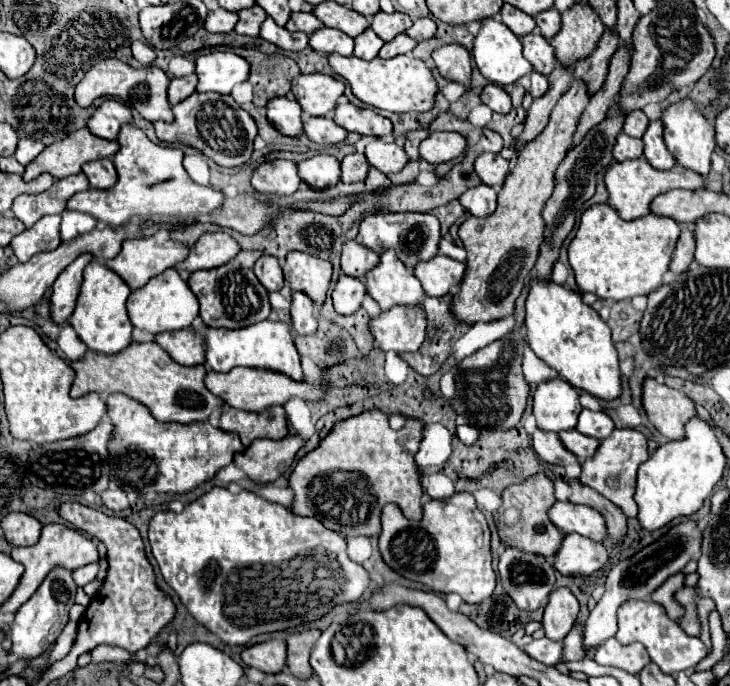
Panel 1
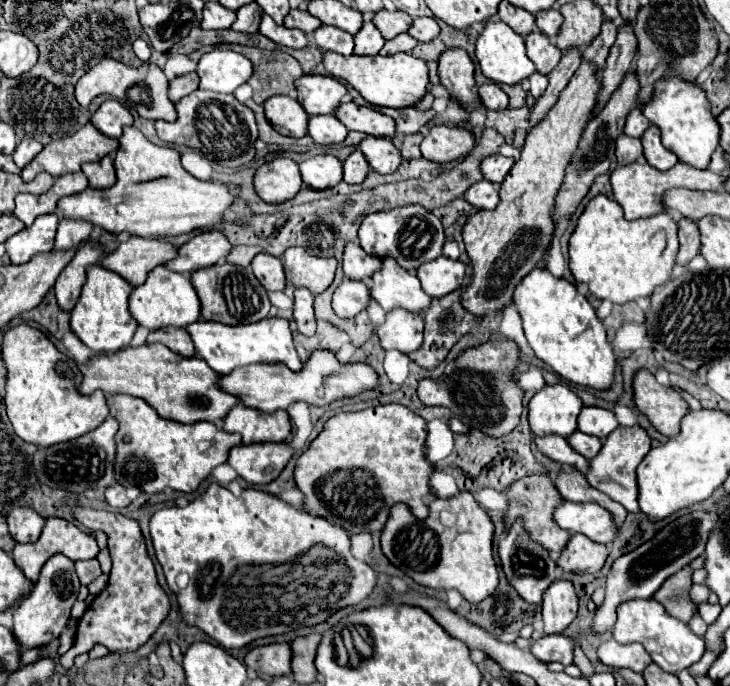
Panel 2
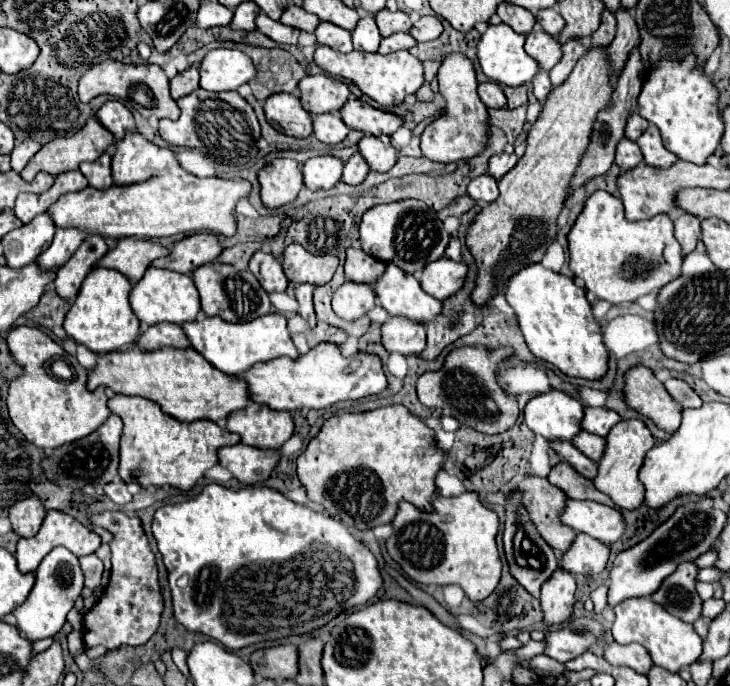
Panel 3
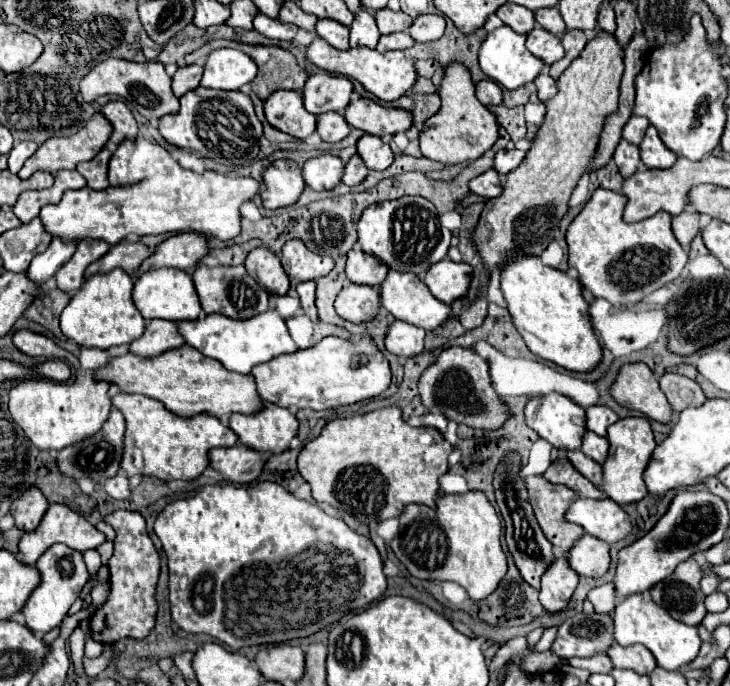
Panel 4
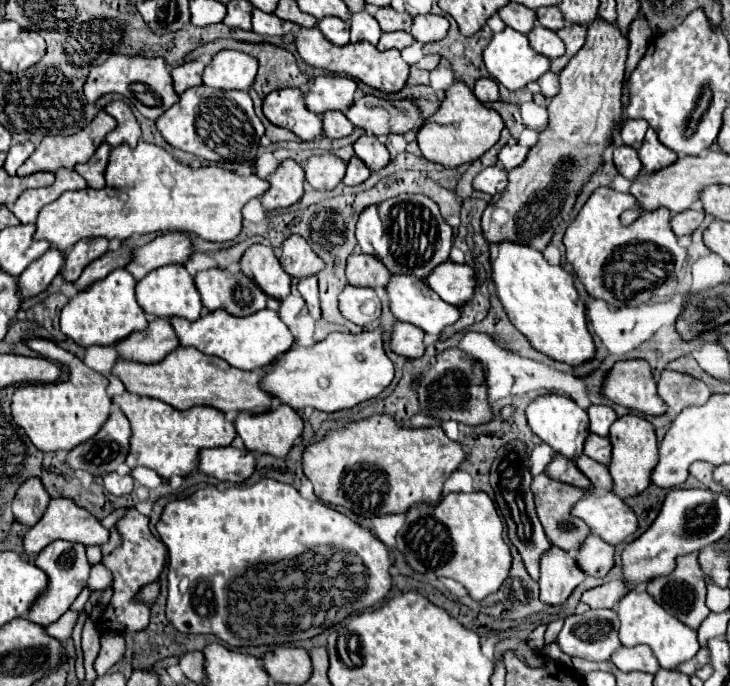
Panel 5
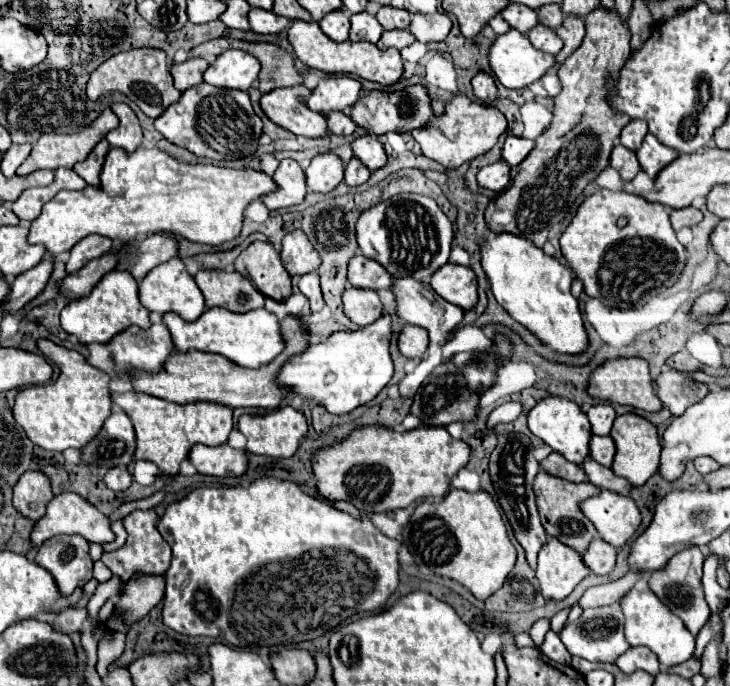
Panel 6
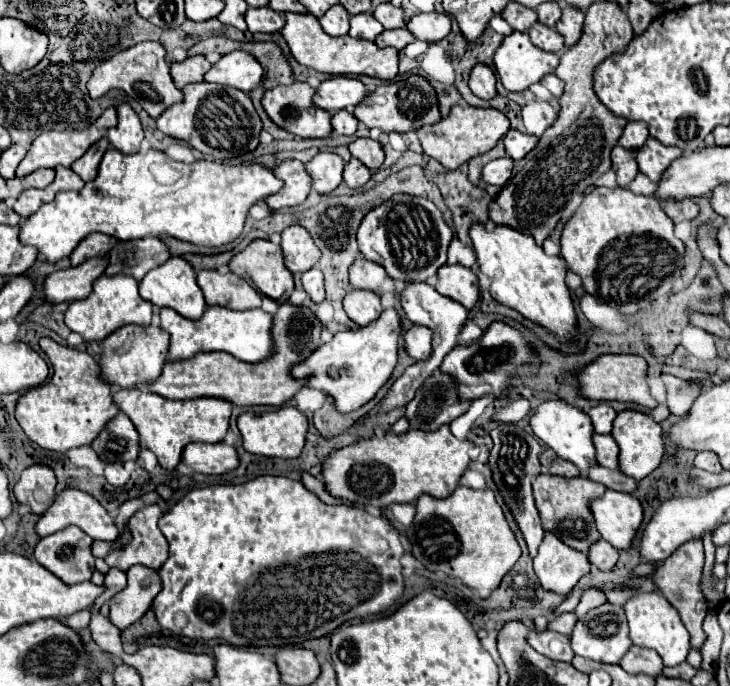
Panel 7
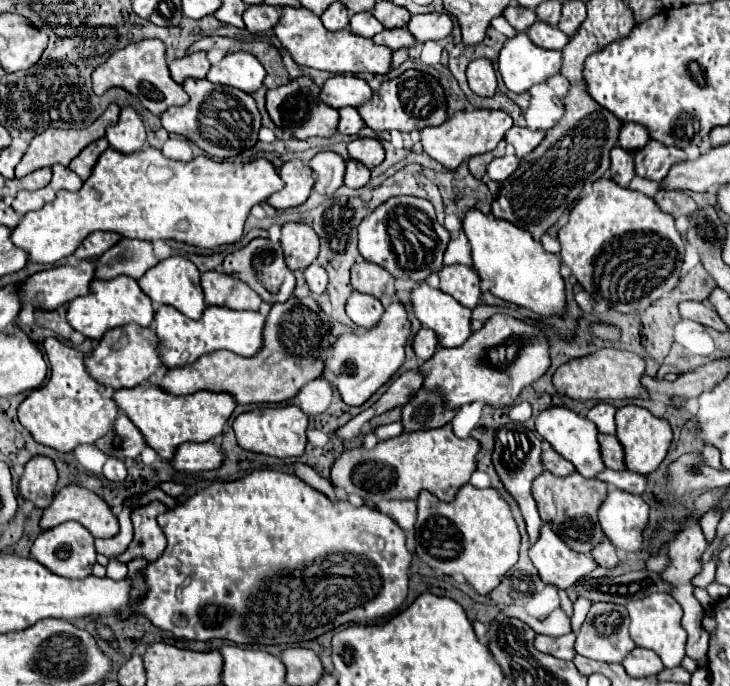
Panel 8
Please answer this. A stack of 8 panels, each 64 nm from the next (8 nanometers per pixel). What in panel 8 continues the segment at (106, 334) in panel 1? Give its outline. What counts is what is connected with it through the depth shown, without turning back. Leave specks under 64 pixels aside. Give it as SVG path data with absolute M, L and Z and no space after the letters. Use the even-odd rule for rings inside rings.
M116 276L112 280L92 280L90 294L74 298L68 304L68 322L74 330L84 334L86 338L100 340L108 330L124 324L138 324L138 326L150 326L154 320L154 306L152 300L140 290L138 282L130 276Z

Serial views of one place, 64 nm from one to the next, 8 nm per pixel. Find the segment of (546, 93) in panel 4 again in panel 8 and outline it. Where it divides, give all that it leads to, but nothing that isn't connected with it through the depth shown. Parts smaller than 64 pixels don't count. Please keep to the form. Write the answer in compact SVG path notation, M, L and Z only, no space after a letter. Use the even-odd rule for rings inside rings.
M554 74L554 76L550 76L550 78L546 80L546 84L554 90L554 94L556 94L558 98L566 96L566 92L568 92L568 88L570 88L568 80L566 80L562 74Z

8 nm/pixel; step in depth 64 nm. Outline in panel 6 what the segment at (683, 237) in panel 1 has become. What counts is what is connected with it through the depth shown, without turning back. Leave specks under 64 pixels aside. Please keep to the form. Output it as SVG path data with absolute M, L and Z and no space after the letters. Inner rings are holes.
M694 206L688 208L680 208L680 210L670 210L670 218L672 218L672 228L680 230L686 226L694 226L702 220L702 212Z

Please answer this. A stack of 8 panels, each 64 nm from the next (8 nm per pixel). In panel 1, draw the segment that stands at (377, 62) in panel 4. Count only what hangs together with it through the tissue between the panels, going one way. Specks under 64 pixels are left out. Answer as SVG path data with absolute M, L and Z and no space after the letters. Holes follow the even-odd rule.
M332 54L328 56L328 60L334 72L350 84L352 94L372 108L390 112L428 112L434 108L434 98L440 90L438 82L434 80L430 68L412 54L402 54L392 60L384 60L378 56L370 62L360 60L356 56L344 58L340 54Z

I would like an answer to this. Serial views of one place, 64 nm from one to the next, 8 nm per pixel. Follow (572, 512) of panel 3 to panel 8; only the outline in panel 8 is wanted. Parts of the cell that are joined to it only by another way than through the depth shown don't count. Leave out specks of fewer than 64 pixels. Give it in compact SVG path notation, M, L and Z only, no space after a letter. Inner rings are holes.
M612 488L598 510L598 520L616 548L636 552L642 546L642 532L648 524L648 504L638 494Z

